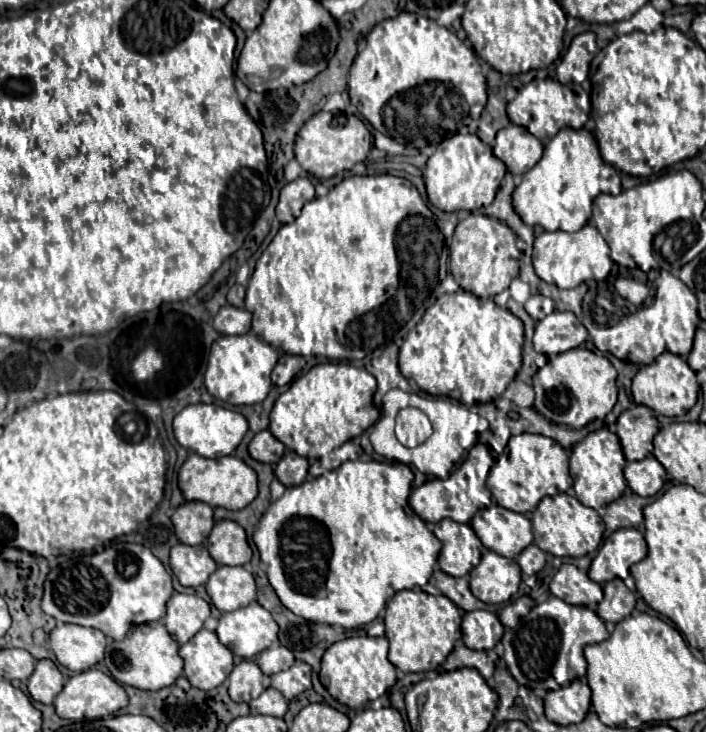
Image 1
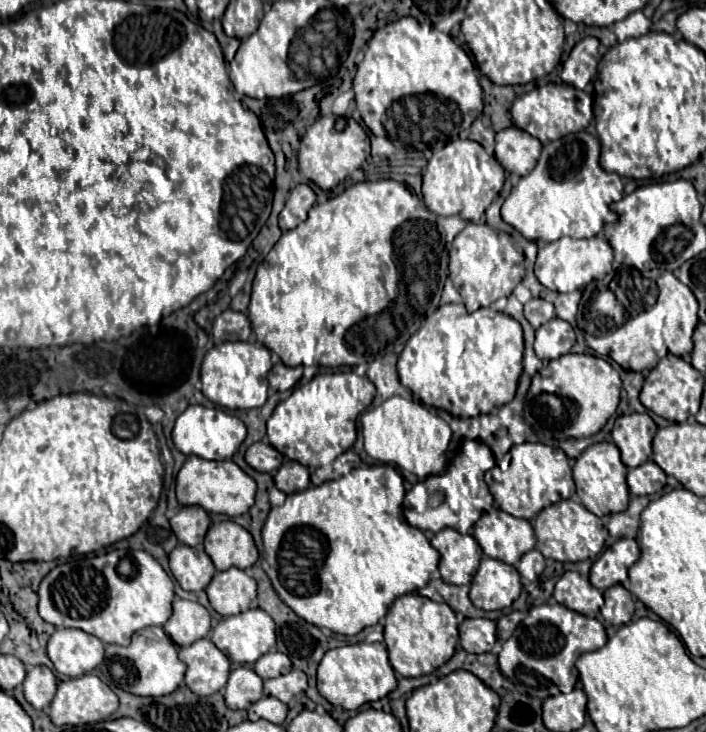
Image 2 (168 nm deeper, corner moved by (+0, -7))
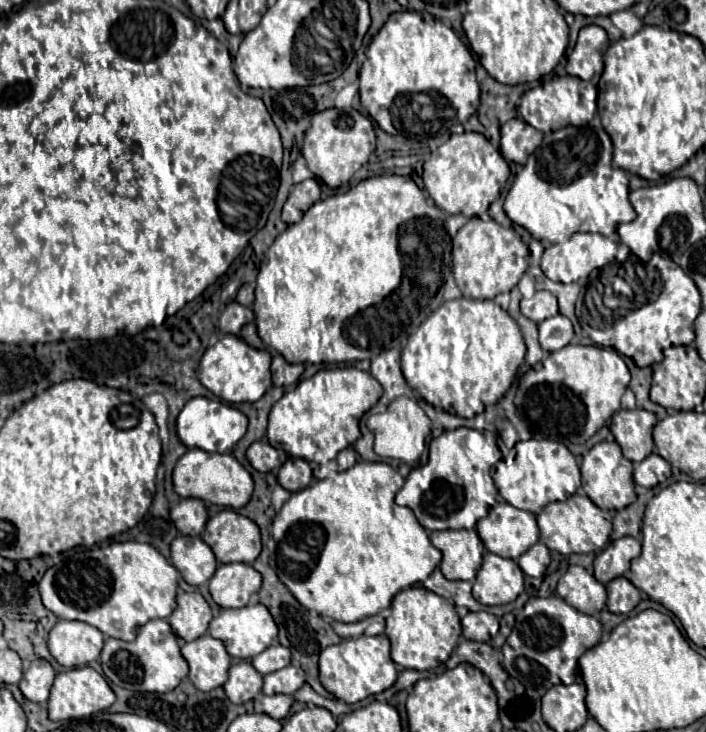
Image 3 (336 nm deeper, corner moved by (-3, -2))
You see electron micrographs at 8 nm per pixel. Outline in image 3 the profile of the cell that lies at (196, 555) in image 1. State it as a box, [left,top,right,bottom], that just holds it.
[171,536,217,586]

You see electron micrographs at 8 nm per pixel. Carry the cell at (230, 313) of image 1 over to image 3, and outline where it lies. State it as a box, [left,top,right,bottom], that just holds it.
[219,300,255,334]

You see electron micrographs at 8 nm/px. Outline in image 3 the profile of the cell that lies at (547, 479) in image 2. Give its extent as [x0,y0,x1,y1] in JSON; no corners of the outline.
[492,438,581,514]

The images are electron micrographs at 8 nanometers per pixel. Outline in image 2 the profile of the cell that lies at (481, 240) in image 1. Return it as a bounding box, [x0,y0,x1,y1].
[450,223,524,311]

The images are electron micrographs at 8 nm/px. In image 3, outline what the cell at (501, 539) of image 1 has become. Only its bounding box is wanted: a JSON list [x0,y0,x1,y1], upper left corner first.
[477,502,539,560]

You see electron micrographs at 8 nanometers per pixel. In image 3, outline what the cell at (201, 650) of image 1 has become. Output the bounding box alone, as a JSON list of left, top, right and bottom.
[181,634,231,690]

